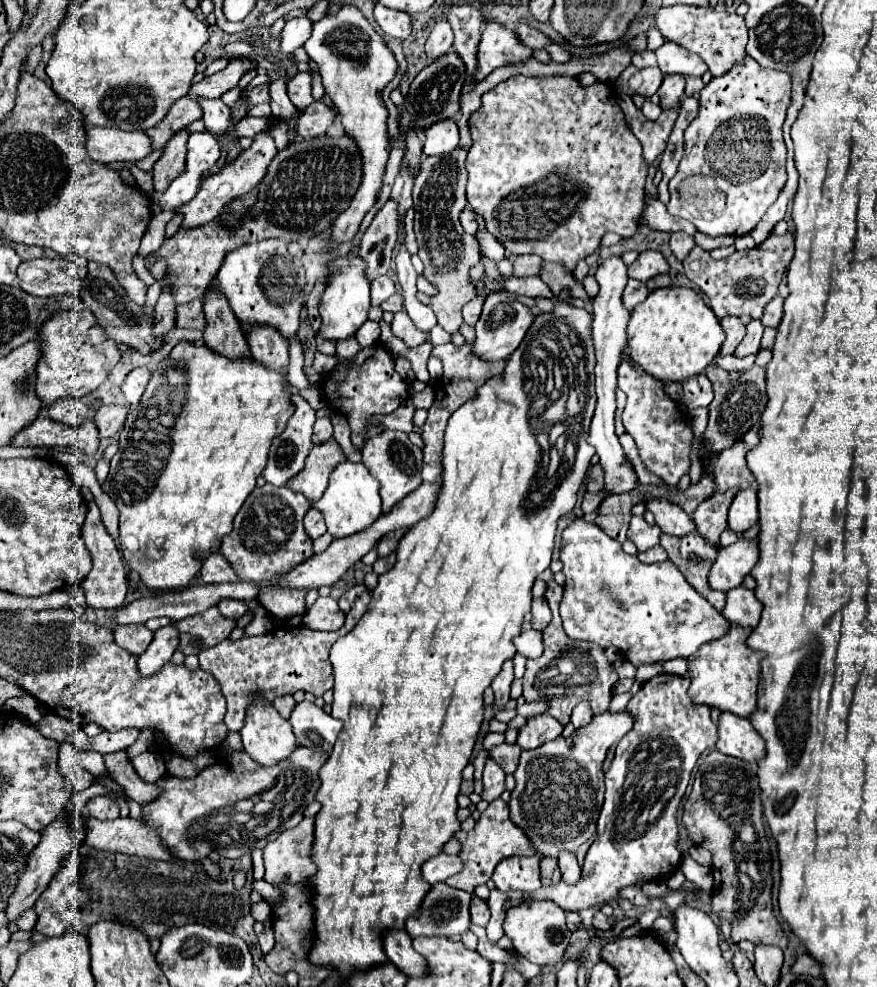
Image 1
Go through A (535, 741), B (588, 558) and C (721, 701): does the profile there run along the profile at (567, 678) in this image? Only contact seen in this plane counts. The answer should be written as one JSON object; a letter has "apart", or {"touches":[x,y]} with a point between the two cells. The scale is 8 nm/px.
{"A":{"touches":[555,718]},"B":{"touches":[565,632]},"C":"apart"}

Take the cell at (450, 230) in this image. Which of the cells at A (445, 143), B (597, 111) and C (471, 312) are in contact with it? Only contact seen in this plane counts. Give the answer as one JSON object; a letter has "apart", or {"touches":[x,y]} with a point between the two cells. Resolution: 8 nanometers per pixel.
{"A":{"touches":[443,154]},"B":{"touches":[467,179]},"C":{"touches":[464,305]}}

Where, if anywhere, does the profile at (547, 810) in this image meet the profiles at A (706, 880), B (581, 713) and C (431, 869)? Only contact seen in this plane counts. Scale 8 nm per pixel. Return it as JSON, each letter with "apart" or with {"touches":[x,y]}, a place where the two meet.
{"A":"apart","B":{"touches":[585,724]},"C":"apart"}

